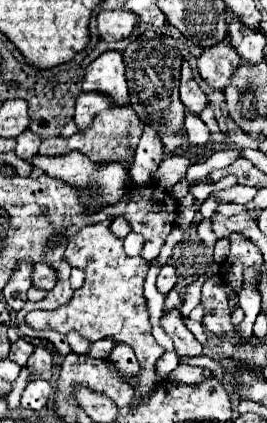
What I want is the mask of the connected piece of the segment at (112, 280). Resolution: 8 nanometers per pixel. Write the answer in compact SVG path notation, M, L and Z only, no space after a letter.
M108 222L86 226L84 230L80 230L80 234L70 238L66 248L66 260L70 262L70 266L84 270L86 274L84 286L74 292L68 304L52 312L44 312L44 310L28 312L26 322L36 330L54 328L62 334L66 334L68 330L76 330L90 342L110 336L114 338L114 342L130 344L142 366L142 372L138 374L140 386L136 386L136 390L140 394L150 394L150 390L156 388L156 384L160 382L160 378L154 372L154 364L156 358L164 352L162 348L158 350L158 344L154 342L150 314L146 308L146 298L142 294L142 284L150 264L144 262L142 256L136 258L126 256L122 250L122 240L110 234Z

